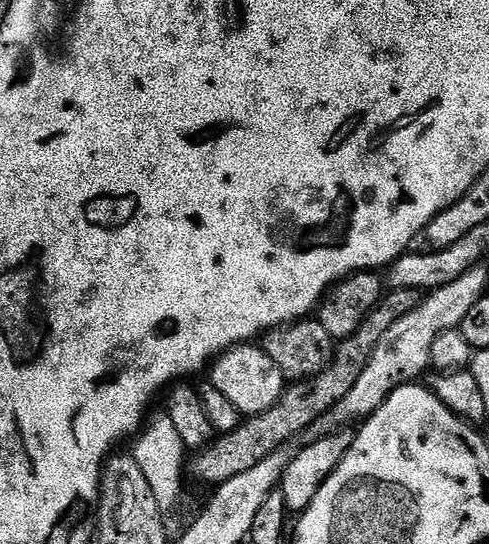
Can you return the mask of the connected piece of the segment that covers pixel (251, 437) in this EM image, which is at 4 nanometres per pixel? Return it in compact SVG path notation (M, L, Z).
M391 289L384 292L379 305L357 327L353 335L338 342L329 364L316 377L309 377L306 381L297 381L288 384L283 390L281 399L269 411L259 413L255 417L247 417L235 430L216 436L215 440L206 449L198 450L194 454L195 462L190 462L189 469L199 481L204 481L210 487L224 485L229 479L241 475L241 471L249 471L249 467L257 467L261 459L273 455L284 448L295 436L306 434L307 428L329 413L334 405L353 388L353 383L361 379L361 371L369 363L373 351L377 351L377 343L381 343L381 335L397 323L397 319L405 319L409 311L413 311L420 303L421 293L417 289Z

